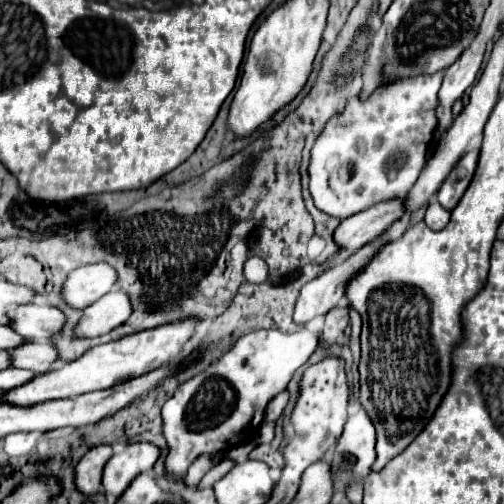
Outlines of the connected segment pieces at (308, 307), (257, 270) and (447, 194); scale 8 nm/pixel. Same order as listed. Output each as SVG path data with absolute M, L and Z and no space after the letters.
M388 233L382 235L382 237L378 237L378 239L374 239L374 243L366 243L366 247L358 249L358 251L356 251L352 257L348 257L342 265L336 265L336 267L328 269L324 275L320 275L320 277L316 277L314 281L306 283L306 285L302 287L300 297L298 297L298 303L296 303L294 321L296 321L296 323L306 323L306 321L312 321L314 317L324 315L324 313L328 313L330 309L334 309L334 307L340 303L340 299L344 297L344 293L346 293L346 283L348 283L354 275L358 275L358 271L362 271L362 267L366 267L366 263L374 257L374 253L378 253L378 251L382 249L382 245L386 245L386 243L390 243Z
M250 257L244 265L244 275L250 283L264 283L268 279L268 265L260 257Z
M474 147L472 151L468 151L468 153L456 163L456 167L452 169L452 173L448 175L448 179L444 181L444 185L442 185L440 191L436 193L438 203L440 203L444 209L452 211L452 209L458 205L460 197L464 195L466 187L470 185L470 181L472 181L472 177L474 177L474 171L476 171L476 165L478 165L478 155L480 155L480 147Z

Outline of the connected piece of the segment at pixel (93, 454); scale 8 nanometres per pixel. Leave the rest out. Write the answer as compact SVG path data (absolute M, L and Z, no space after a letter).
M98 445L86 451L86 455L74 467L74 483L80 493L94 495L102 483L102 469L106 461L112 457L110 445Z

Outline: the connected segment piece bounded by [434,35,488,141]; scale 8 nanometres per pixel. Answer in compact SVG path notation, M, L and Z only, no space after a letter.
M476 35L474 43L470 47L466 47L466 51L458 57L458 61L452 67L446 69L444 83L438 91L438 127L434 131L436 141L452 127L452 123L454 123L452 105L474 83L476 73L482 65L482 55L484 55L486 43L488 43L486 35Z

